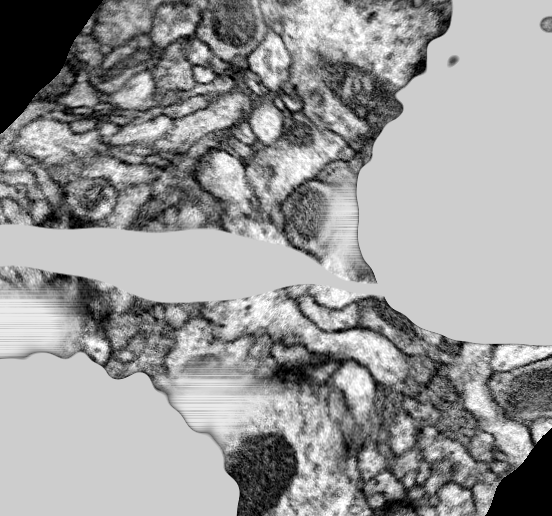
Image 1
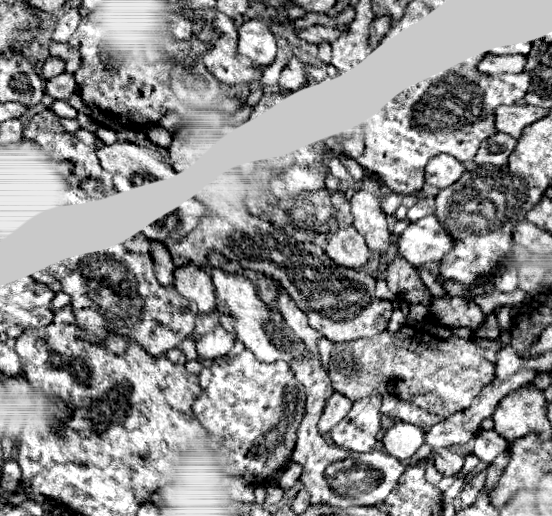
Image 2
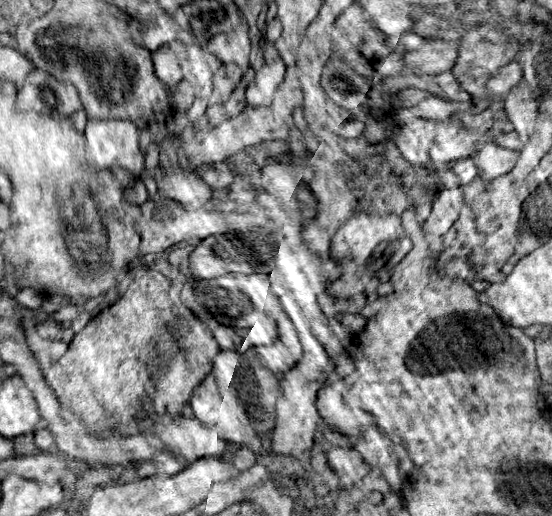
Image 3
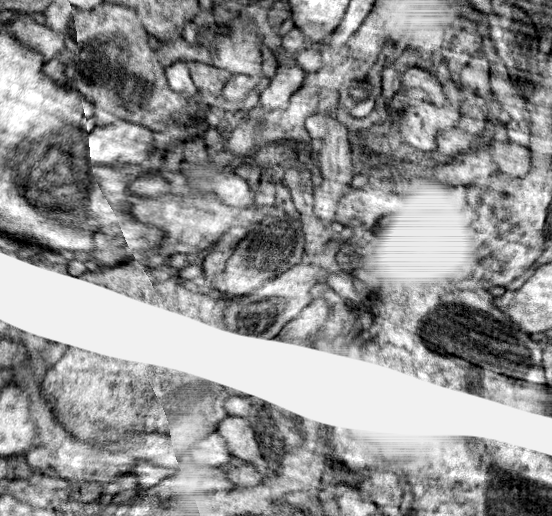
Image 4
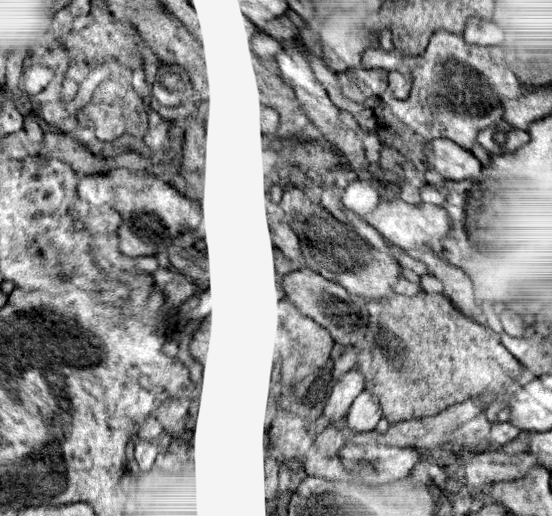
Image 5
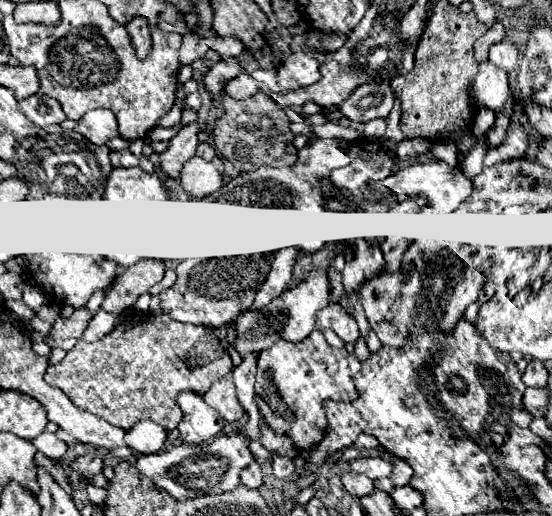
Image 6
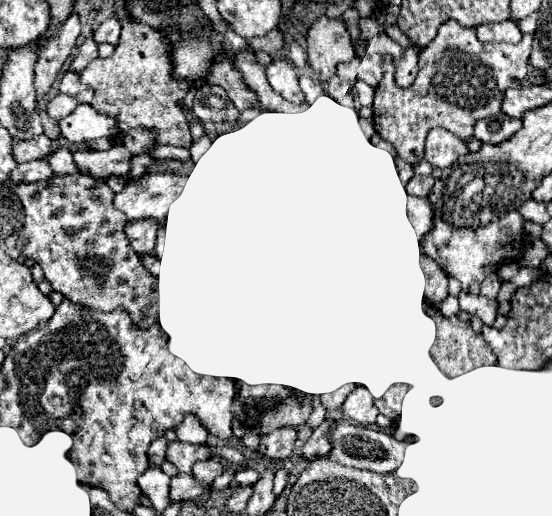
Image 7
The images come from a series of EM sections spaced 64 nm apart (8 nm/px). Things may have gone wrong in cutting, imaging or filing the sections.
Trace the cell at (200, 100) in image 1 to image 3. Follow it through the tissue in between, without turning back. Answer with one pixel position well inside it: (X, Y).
(236, 101)

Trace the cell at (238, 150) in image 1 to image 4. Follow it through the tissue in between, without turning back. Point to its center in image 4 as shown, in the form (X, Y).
(265, 195)

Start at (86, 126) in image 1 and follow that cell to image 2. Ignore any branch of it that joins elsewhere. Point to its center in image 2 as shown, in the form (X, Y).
(234, 3)

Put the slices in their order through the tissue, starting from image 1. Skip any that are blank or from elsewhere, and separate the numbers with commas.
1, 3, 4, 5, 7, 6, 2

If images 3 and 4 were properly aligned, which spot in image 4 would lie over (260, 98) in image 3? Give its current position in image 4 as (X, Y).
(276, 103)

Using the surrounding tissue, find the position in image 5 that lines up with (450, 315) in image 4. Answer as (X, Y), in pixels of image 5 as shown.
(58, 322)

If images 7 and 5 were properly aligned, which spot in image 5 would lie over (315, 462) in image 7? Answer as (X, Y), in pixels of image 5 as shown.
(312, 475)

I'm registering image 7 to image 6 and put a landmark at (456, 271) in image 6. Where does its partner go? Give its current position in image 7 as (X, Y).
(82, 269)

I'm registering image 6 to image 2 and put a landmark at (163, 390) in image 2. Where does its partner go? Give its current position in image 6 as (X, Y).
(391, 380)

